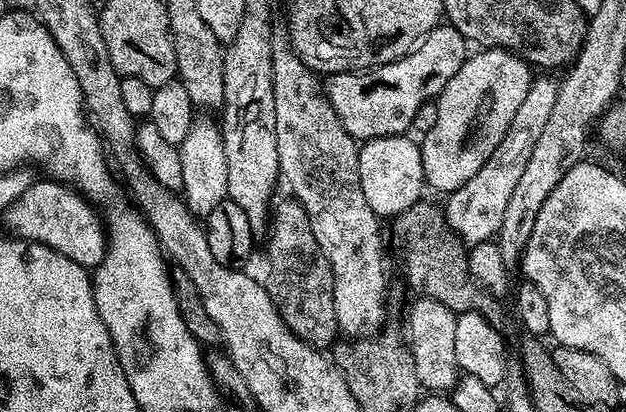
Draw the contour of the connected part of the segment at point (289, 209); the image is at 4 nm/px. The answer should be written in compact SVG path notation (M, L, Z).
M297 199L289 200L277 204L278 218L275 216L272 221L274 238L270 241L270 297L284 323L301 341L313 349L326 351L335 344L340 333L334 306L332 267L312 231L312 223L304 207Z

